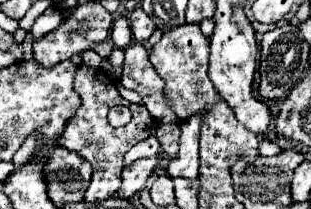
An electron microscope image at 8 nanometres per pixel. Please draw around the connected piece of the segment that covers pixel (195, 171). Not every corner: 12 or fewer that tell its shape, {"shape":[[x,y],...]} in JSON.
{"shape":[[203,112],[181,122],[179,156],[171,178],[199,178]]}

